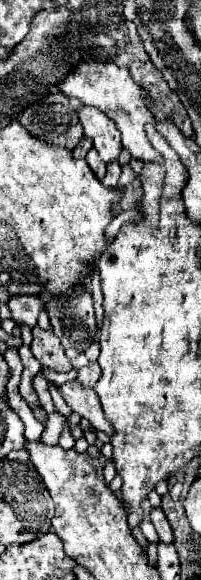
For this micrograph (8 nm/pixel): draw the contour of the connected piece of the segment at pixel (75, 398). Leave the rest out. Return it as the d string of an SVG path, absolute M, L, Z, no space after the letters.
M75 380L75 382L67 382L67 384L59 386L59 390L61 390L67 406L73 412L77 412L81 418L89 420L95 430L101 430L107 436L111 436L111 424L105 420L101 404L99 404L99 396L95 396L93 388L85 388Z

